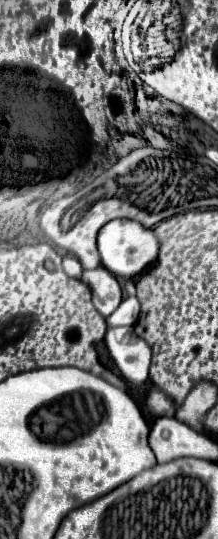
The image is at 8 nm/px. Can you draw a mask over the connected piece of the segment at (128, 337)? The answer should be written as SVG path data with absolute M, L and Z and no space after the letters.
M116 327L106 333L104 341L120 375L132 385L142 385L149 377L150 345L134 333L134 327Z

